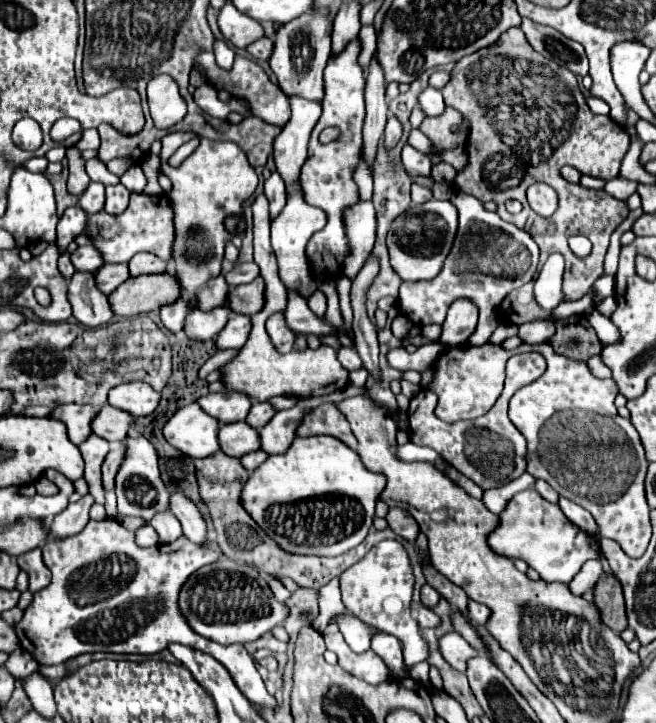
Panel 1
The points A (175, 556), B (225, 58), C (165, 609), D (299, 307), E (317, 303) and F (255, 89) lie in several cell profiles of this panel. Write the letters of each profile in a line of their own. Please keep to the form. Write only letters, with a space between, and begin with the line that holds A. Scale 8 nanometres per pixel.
A C
B
D
E
F

